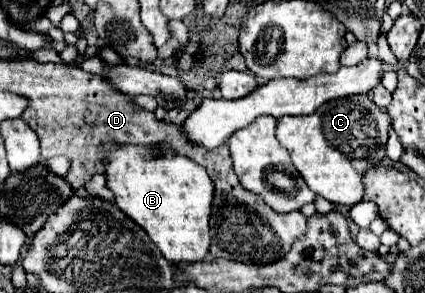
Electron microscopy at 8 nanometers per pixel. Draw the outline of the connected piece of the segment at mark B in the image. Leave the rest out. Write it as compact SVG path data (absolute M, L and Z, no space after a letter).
M121 145L109 153L105 179L107 187L115 193L117 207L145 229L169 263L187 265L207 257L211 241L209 219L215 191L213 181L201 165L171 151L161 153L159 157L153 145Z

